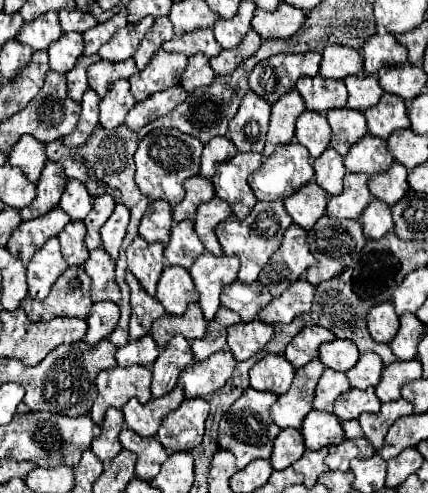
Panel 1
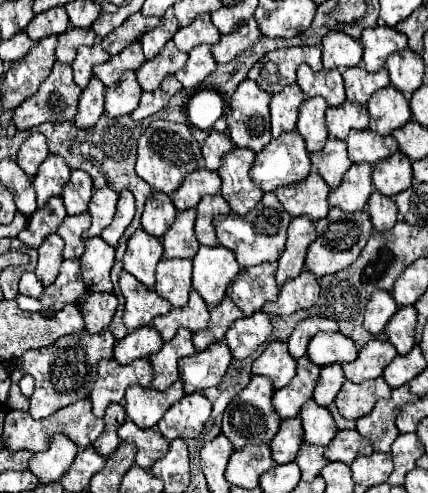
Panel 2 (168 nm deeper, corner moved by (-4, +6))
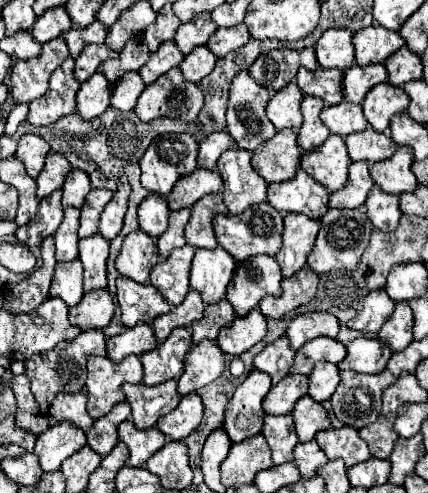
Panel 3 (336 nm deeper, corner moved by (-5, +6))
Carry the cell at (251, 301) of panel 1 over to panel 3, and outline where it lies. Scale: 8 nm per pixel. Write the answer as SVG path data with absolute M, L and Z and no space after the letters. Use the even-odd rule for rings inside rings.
M272 256L248 258L236 266L226 290L226 300L234 306L238 316L244 316L258 306L264 296L280 296L280 280L280 266Z

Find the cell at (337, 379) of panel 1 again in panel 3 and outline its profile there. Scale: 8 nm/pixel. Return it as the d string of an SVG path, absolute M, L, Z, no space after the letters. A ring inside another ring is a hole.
M320 362L320 364L316 364L314 372L310 374L308 394L316 402L326 402L326 400L330 400L330 396L336 390L338 382L340 382L338 366L328 364L328 362Z

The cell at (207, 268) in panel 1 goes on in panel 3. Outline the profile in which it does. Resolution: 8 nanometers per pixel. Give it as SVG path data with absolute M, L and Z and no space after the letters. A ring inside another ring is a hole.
M224 248L196 250L190 270L190 286L200 292L206 304L218 302L226 294L226 286L234 276L236 262Z

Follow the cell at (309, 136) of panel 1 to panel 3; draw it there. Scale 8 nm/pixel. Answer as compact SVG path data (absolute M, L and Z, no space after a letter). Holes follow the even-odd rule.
M306 96L302 100L302 114L304 114L304 124L298 132L298 146L304 152L316 150L328 136L328 128L320 120L320 112L324 108L322 100L316 100L314 96Z

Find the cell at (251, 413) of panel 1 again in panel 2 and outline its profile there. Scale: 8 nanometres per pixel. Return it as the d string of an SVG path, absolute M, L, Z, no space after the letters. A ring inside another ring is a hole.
M253 376L251 382L231 400L231 404L223 412L223 434L231 440L233 448L239 450L245 444L269 444L279 428L281 418L271 406L273 384L265 376Z

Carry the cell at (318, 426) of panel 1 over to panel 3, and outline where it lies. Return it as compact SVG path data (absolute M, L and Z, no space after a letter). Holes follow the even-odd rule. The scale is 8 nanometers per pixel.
M304 396L296 402L296 406L292 410L292 418L294 418L294 430L300 438L300 442L314 440L316 432L330 428L328 412L324 410L322 404L314 402L310 396Z

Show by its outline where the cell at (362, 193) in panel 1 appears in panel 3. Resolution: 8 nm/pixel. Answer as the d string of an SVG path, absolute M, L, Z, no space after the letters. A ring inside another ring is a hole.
M352 162L348 170L348 182L344 188L330 194L330 208L358 208L366 202L370 188L374 186L368 162Z

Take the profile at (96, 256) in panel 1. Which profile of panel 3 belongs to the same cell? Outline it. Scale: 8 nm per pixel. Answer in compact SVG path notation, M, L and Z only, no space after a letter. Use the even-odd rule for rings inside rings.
M96 234L80 240L78 248L80 248L80 260L84 264L84 292L106 288L108 286L106 260L110 252L110 242L104 236Z

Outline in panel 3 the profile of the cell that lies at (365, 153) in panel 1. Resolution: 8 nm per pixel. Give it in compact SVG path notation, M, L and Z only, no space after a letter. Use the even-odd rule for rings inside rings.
M372 128L346 136L346 146L354 162L358 160L378 162L378 160L392 156L398 150L398 144L392 138L388 138L382 132L374 132Z

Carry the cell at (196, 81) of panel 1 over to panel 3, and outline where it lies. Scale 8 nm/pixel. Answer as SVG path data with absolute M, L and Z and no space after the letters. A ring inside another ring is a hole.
M200 46L194 48L188 56L184 56L180 70L188 82L200 82L204 76L208 76L208 72L212 72L214 64L216 64L216 56L206 46Z

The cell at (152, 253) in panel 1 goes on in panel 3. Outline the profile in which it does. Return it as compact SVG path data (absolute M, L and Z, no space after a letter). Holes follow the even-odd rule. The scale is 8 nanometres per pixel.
M142 230L130 232L124 238L120 256L116 258L116 268L122 276L132 278L140 284L148 284L150 270L158 262L156 242Z

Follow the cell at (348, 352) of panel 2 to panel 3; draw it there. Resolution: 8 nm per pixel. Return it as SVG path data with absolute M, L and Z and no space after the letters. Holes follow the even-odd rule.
M320 336L320 338L314 338L310 340L308 344L304 344L298 352L296 352L296 358L294 358L294 366L290 368L292 374L304 374L304 376L310 376L312 374L312 368L316 366L316 362L320 360L326 360L326 362L332 362L332 364L338 364L342 362L346 356L346 346L334 338L326 338L326 336Z

